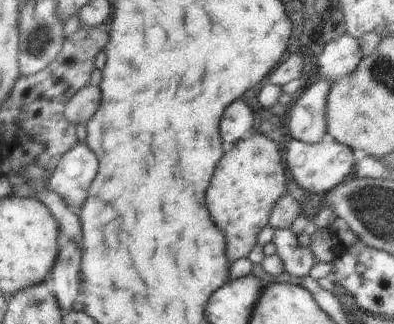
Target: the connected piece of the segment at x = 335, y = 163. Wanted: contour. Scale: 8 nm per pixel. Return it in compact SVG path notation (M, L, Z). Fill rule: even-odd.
M294 138L287 148L286 163L296 182L303 188L317 194L328 194L339 184L349 180L356 169L360 156L354 148L332 138L316 144Z

